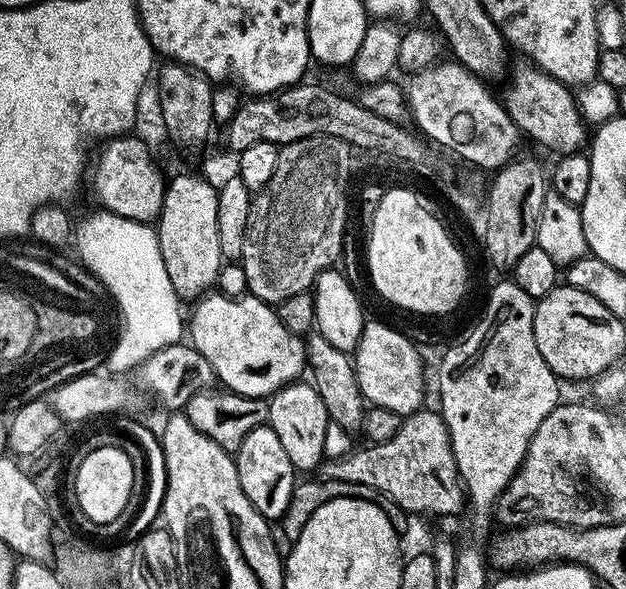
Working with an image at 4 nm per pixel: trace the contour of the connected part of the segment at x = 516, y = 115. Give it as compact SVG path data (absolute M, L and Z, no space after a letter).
M520 62L512 64L504 84L506 87L503 102L511 121L524 138L526 135L539 146L546 147L549 151L557 151L558 156L578 154L587 143L587 124L581 116L581 110L577 108L574 92L555 77L539 70L533 63Z

